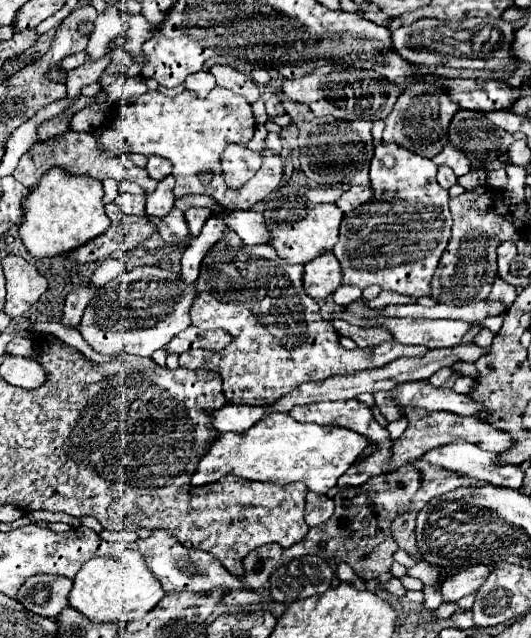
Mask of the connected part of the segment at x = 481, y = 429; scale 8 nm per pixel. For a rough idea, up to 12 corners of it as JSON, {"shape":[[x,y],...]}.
{"shape":[[405,410],[391,470],[451,438],[503,454],[513,438],[475,418]]}

